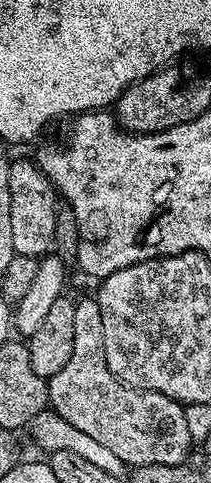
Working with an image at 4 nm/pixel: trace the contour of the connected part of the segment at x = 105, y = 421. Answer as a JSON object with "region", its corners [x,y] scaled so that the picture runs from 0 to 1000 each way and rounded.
{"region":[[[389,613],[355,623],[360,656],[351,656],[351,704],[341,710],[341,745],[265,770],[265,778],[227,785],[237,801],[232,847],[256,849],[322,878],[379,886],[379,894],[436,903],[436,911],[493,919],[569,944],[602,967],[659,965],[810,965],[867,957],[910,938],[900,925],[900,874],[882,867],[886,843],[858,832],[815,828],[758,812],[654,807],[640,799],[592,799],[569,785],[531,778],[512,754],[493,745],[493,671],[474,665],[474,634],[460,615]]]}

